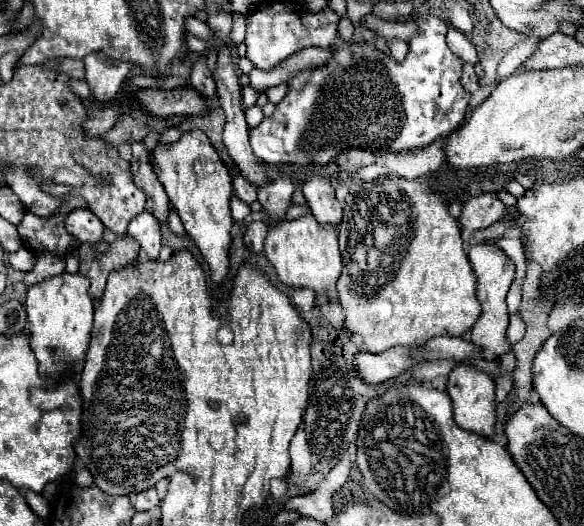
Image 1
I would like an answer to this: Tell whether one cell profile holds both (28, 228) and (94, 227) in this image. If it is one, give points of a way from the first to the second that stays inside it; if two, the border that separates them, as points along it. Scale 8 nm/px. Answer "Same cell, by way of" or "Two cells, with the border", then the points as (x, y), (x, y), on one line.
Two cells, with the border (70, 212), (66, 216), (64, 224), (66, 230), (77, 240), (78, 244)

